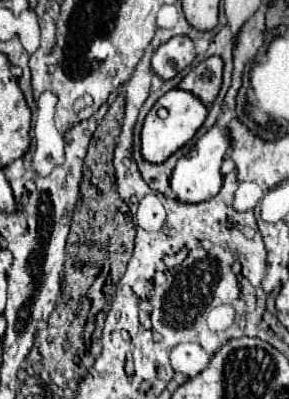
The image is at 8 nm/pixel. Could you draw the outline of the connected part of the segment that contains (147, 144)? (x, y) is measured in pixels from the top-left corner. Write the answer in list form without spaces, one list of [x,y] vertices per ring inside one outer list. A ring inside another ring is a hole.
[[[170,89],[168,93],[164,93],[156,105],[150,109],[150,113],[146,115],[144,127],[142,127],[142,153],[148,161],[152,163],[160,163],[166,161],[174,151],[178,151],[184,143],[188,143],[196,131],[200,129],[200,125],[204,123],[208,115],[208,107],[190,91],[184,89]],[[166,107],[168,109],[168,117],[158,117],[158,109]]]

